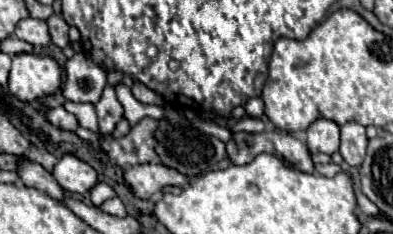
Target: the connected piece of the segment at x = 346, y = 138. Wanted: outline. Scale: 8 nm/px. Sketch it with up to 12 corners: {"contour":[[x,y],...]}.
{"contour":[[341,127],[343,159],[359,167],[367,149],[365,127]]}

